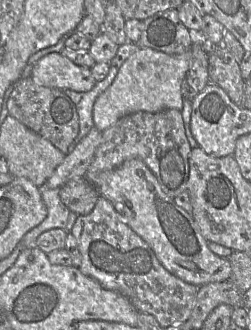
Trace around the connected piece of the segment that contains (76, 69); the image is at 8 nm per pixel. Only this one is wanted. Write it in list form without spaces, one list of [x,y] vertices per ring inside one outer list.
[[[51,52],[32,68],[31,78],[41,86],[87,92],[96,84],[91,68],[80,66],[61,52]]]

